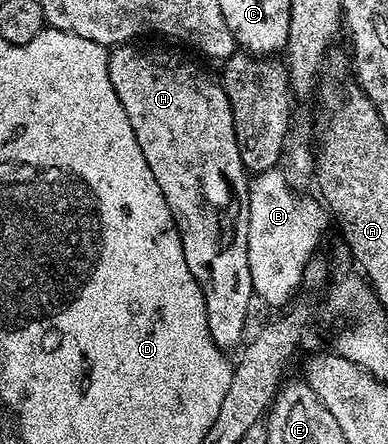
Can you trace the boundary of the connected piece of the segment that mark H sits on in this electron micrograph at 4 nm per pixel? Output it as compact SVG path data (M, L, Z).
M127 43L125 45L115 45L109 50L110 62L108 63L108 75L112 79L112 87L116 91L116 95L120 99L120 103L124 107L124 115L128 115L128 123L132 123L132 131L136 131L136 143L140 143L140 151L144 151L144 159L148 159L148 168L152 170L152 175L156 175L156 183L160 183L160 191L164 191L164 199L170 208L170 214L174 220L175 227L178 228L178 234L182 240L184 247L184 263L188 263L188 271L192 271L192 275L196 279L196 283L202 288L204 295L204 303L206 304L206 314L208 315L208 323L210 324L210 334L212 339L218 344L219 349L223 351L230 351L233 345L241 346L244 338L247 336L248 330L246 328L246 312L248 311L248 303L254 297L254 288L252 287L252 271L248 271L248 195L250 190L248 188L248 171L244 167L244 163L240 159L240 151L242 148L238 145L236 139L236 131L234 130L234 116L232 115L232 107L228 103L228 95L222 90L222 82L217 76L214 77L206 69L201 69L194 61L185 61L178 53L169 53L166 49L134 49L133 44Z

